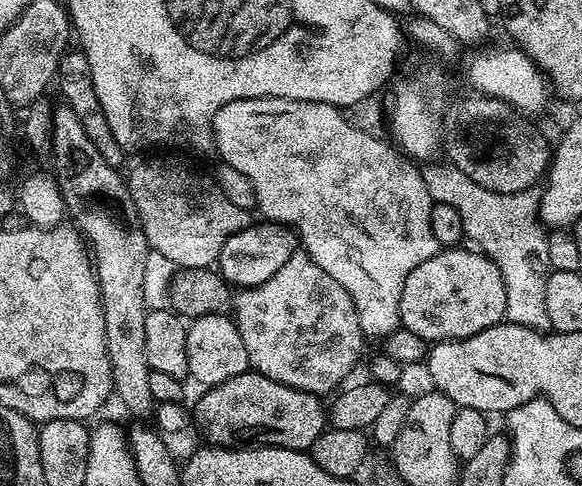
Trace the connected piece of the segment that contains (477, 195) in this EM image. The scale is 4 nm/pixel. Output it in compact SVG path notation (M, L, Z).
M428 164L422 170L425 187L432 202L449 203L449 207L461 214L466 240L497 263L497 271L501 271L501 279L505 279L506 320L521 327L550 330L549 311L545 311L545 283L549 272L548 230L539 220L540 190L526 189L520 193L501 195L485 191L485 187L477 187L477 183L456 169L454 164L435 164Z

